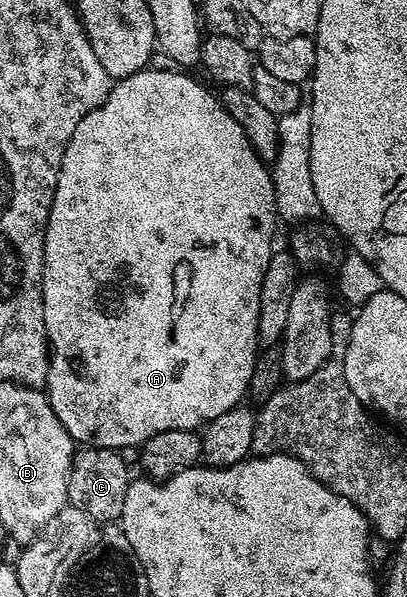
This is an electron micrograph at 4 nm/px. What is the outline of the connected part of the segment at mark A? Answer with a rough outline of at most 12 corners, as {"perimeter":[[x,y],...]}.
{"perimeter":[[178,68],[72,132],[45,389],[126,452],[247,397],[271,171]]}

